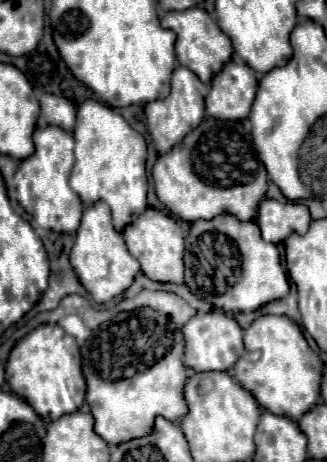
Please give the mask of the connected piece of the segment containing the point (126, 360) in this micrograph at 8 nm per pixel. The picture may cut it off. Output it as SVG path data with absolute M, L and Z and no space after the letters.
M142 290L134 298L120 300L112 310L94 310L86 298L68 294L62 298L58 308L40 312L36 320L40 324L54 324L66 314L80 316L90 330L98 328L104 322L82 346L82 370L88 384L86 402L90 404L92 416L96 420L94 430L98 432L98 436L102 436L108 444L120 444L150 432L150 424L154 424L156 416L164 416L166 420L174 422L186 414L186 402L182 396L182 388L186 382L186 368L182 362L184 340L180 330L172 330L170 320L166 320L164 316L168 314L178 326L182 326L196 314L196 310L190 308L180 296L170 294L168 298L168 292Z

